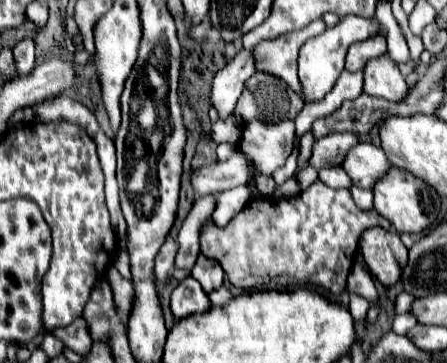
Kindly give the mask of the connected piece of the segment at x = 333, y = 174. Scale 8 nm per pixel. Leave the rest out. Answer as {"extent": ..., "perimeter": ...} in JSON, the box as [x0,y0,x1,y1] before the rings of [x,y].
{"extent":[319,167,351,189],"perimeter":[[[329,167],[329,169],[319,169],[319,181],[323,181],[325,185],[333,187],[333,189],[341,189],[341,187],[351,187],[351,179],[347,177],[347,173],[343,173],[341,167]]]}

